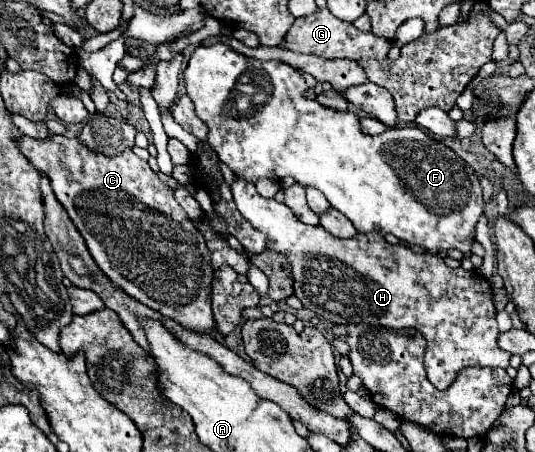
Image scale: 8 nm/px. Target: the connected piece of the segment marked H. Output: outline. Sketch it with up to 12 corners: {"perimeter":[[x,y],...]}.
{"perimeter":[[238,175],[242,217],[332,323],[418,329],[426,377],[506,369],[492,287],[380,233],[330,237]]}

